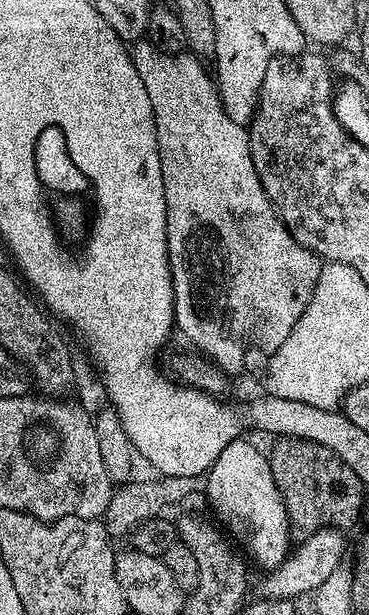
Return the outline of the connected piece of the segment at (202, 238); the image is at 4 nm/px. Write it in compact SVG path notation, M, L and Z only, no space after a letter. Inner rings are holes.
M148 40L132 43L131 53L135 68L139 72L139 80L143 80L143 88L147 92L147 100L151 100L151 112L155 120L159 160L161 161L161 171L163 172L163 196L167 204L167 236L169 237L167 252L169 253L169 267L173 277L173 295L175 296L173 320L176 329L178 331L182 330L185 333L186 340L194 342L198 346L194 347L204 357L216 362L218 368L225 371L226 375L241 374L244 371L244 353L250 348L272 352L281 347L283 340L287 340L287 336L291 336L295 324L299 324L299 318L303 316L303 312L311 304L311 298L319 280L319 272L323 265L322 259L318 258L316 254L313 254L307 248L303 248L303 244L299 244L292 238L289 235L289 229L281 223L277 209L271 204L267 192L263 192L263 184L255 172L255 164L251 160L251 148L249 147L249 131L242 123L231 120L231 116L227 116L227 112L221 103L221 97L217 94L217 83L214 75L210 71L209 74L205 71L206 63L188 52L168 54ZM235 232L255 232L255 234L261 234L261 238L259 238L261 244L255 244L257 238L243 242L243 238L235 236ZM255 246L261 246L261 256L257 254L257 264L253 262L253 264L249 264L249 268L243 268L245 260L251 260L249 254L257 250ZM273 260L279 262L279 290L275 288L275 284L267 284L267 282L273 282L271 278L267 278L267 276L273 274Z

